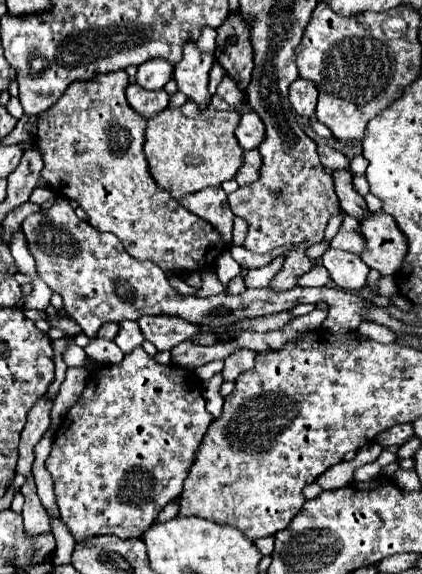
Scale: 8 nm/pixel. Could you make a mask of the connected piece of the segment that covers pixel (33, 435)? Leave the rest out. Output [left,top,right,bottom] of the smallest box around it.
[17,395,55,477]

